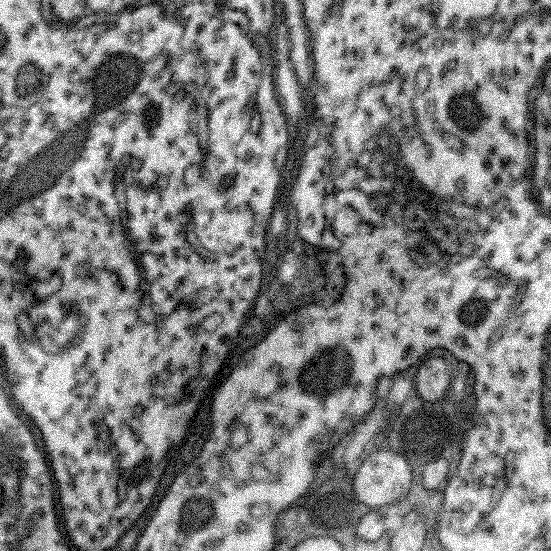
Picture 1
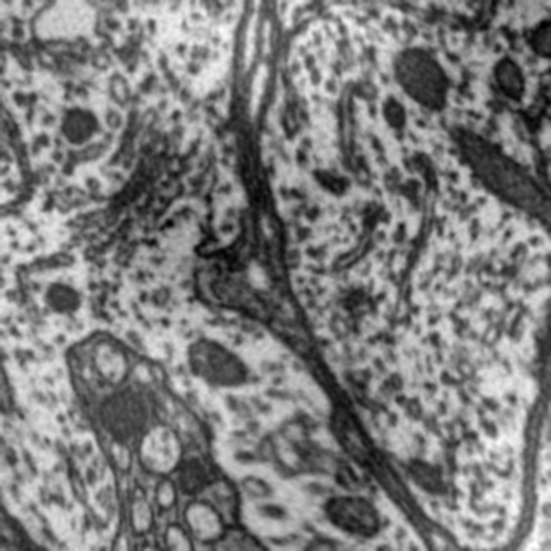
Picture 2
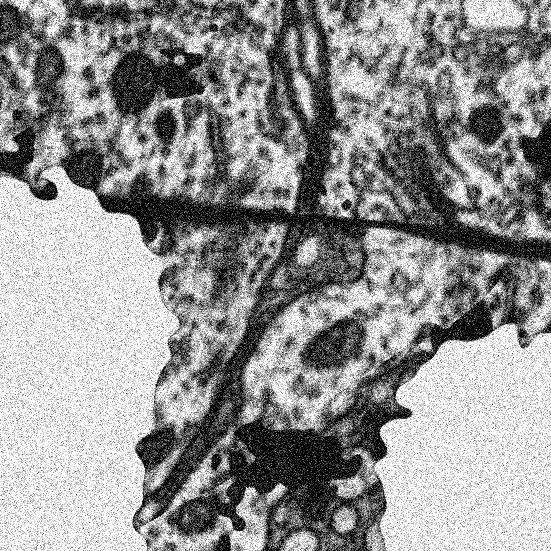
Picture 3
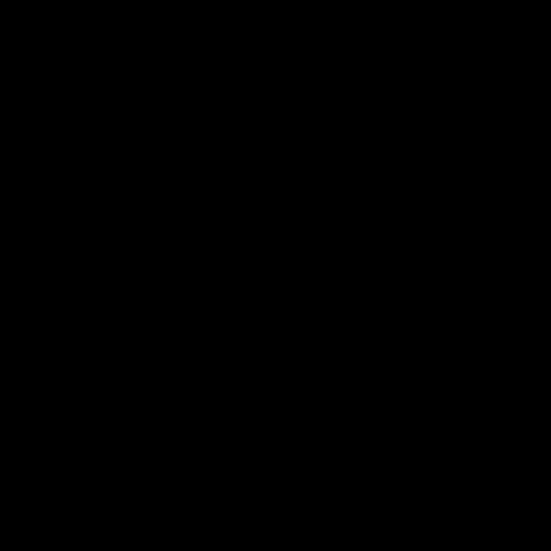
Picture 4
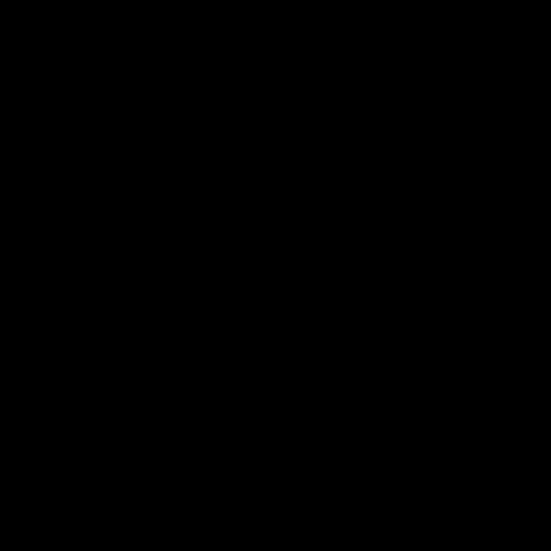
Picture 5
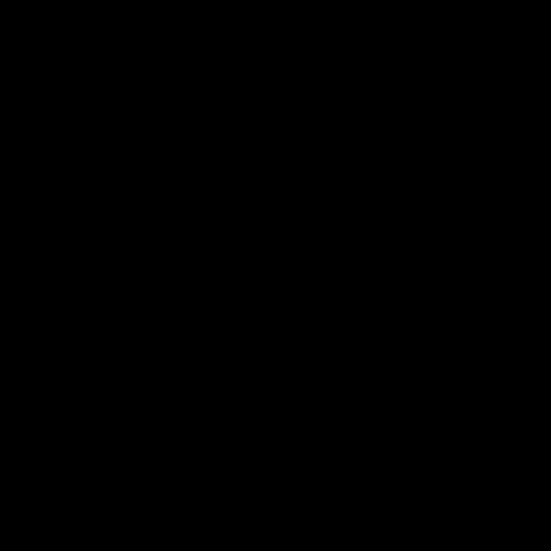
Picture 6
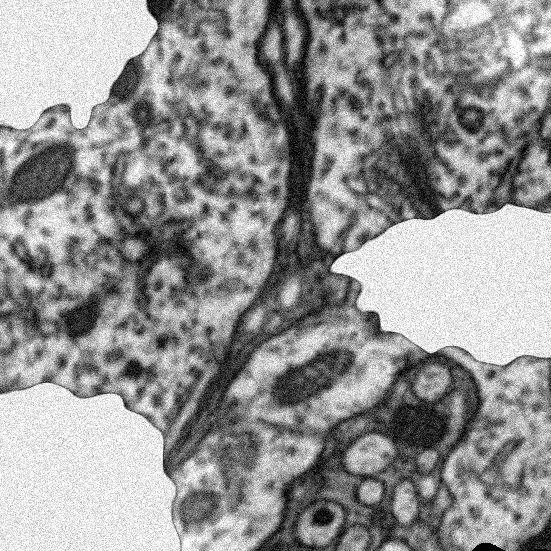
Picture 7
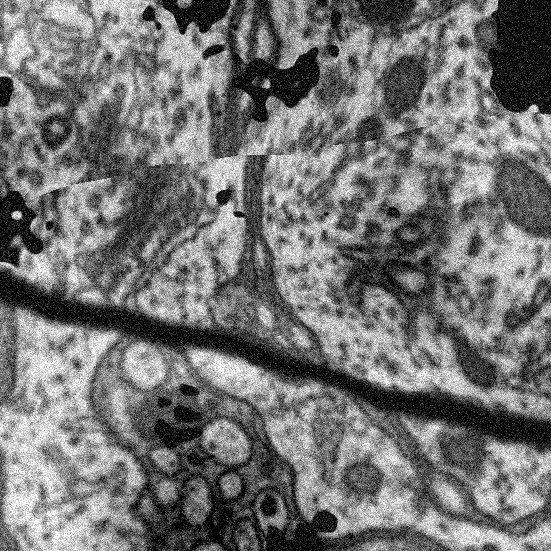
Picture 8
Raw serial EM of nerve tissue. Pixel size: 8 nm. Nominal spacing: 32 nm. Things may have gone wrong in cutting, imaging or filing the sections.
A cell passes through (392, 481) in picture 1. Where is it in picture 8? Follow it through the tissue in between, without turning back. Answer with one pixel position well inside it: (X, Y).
(228, 441)

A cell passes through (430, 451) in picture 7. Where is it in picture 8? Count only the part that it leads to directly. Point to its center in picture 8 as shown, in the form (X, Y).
(167, 461)

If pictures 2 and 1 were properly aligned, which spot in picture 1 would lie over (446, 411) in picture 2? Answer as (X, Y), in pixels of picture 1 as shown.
(109, 414)

